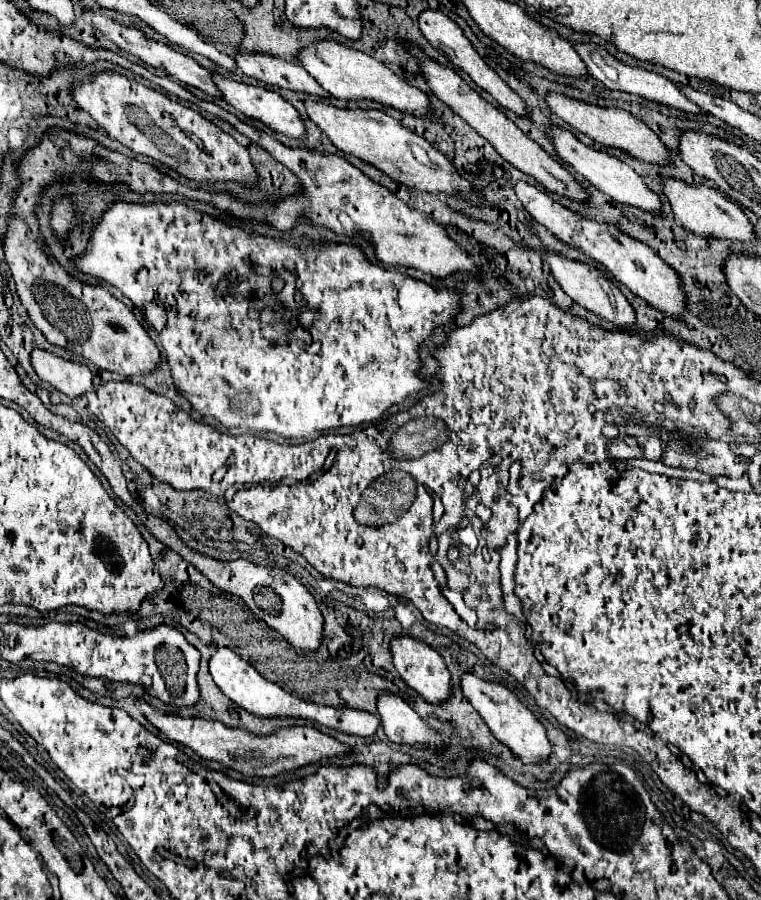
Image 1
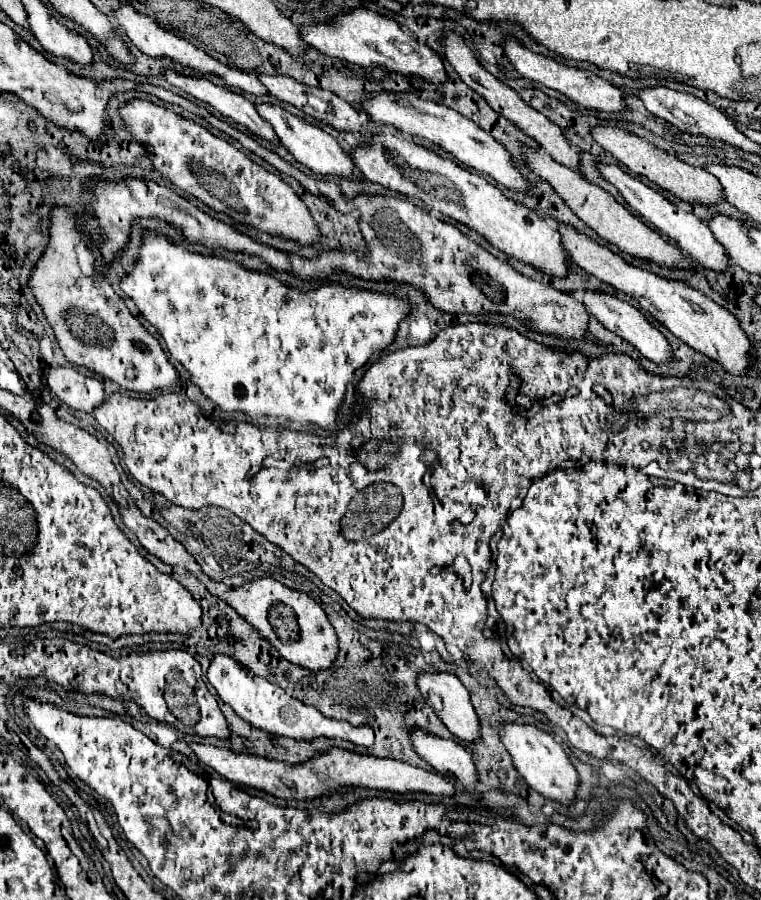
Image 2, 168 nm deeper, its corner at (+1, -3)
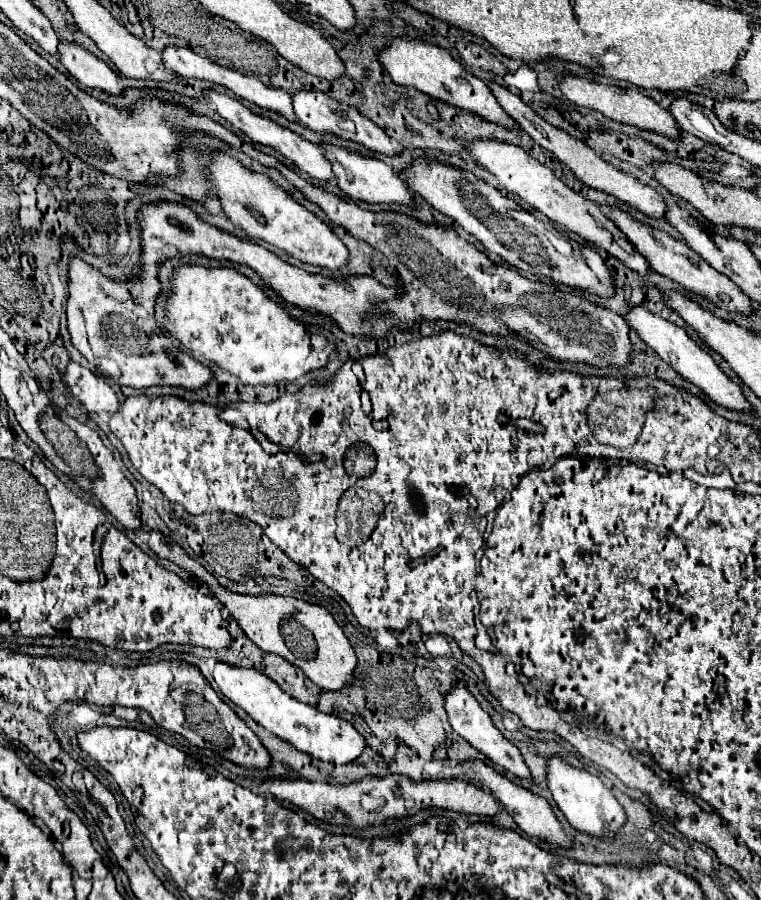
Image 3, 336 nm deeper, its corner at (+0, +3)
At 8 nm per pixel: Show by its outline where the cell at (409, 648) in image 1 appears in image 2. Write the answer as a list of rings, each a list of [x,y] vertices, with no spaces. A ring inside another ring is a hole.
[[[437,672],[437,674],[423,674],[419,676],[419,690],[423,692],[425,700],[431,704],[431,708],[435,710],[435,714],[439,716],[439,720],[449,728],[449,732],[467,742],[467,744],[473,744],[481,738],[481,732],[479,732],[479,716],[471,704],[471,698],[469,698],[469,692],[467,688],[461,684],[461,680],[455,676],[455,674],[447,674],[447,672]]]

